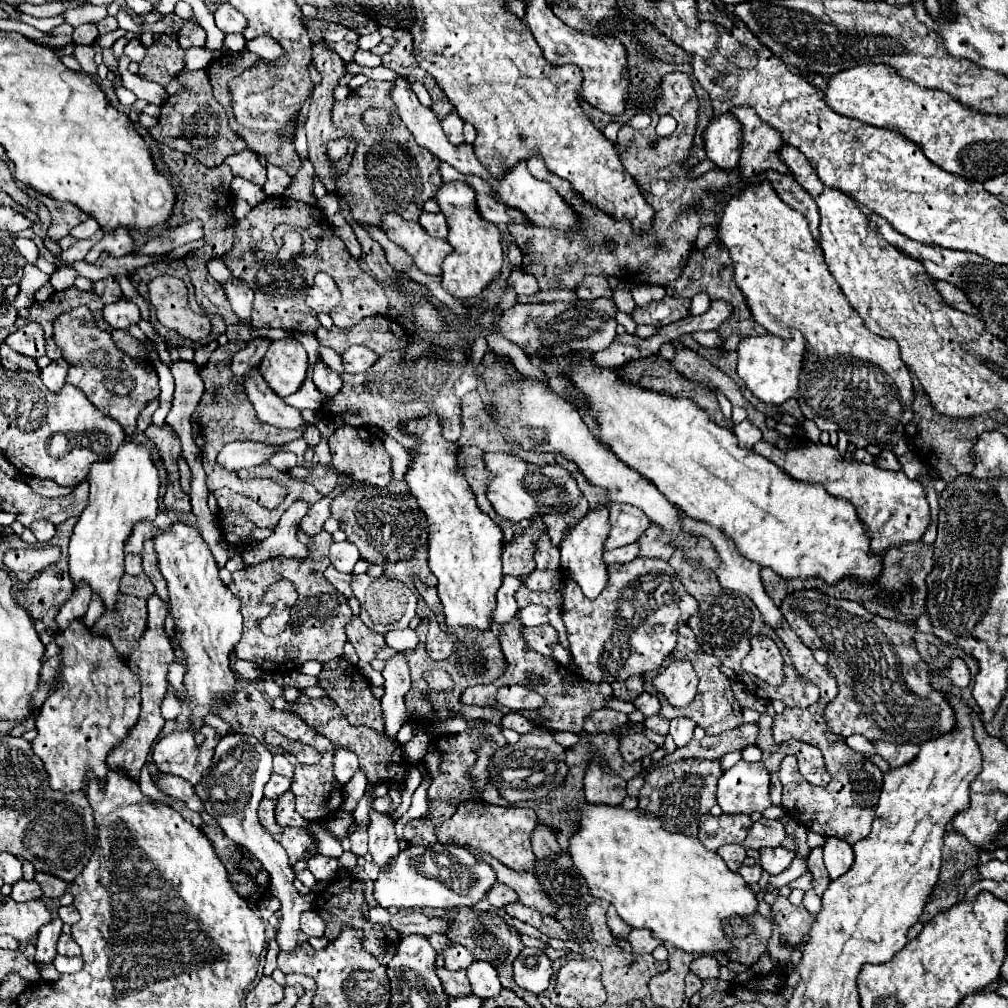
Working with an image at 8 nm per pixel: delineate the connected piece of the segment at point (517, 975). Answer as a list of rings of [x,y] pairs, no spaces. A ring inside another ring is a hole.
[[[524,947],[514,961],[514,981],[532,993],[548,989],[552,977],[552,961],[542,949]]]

